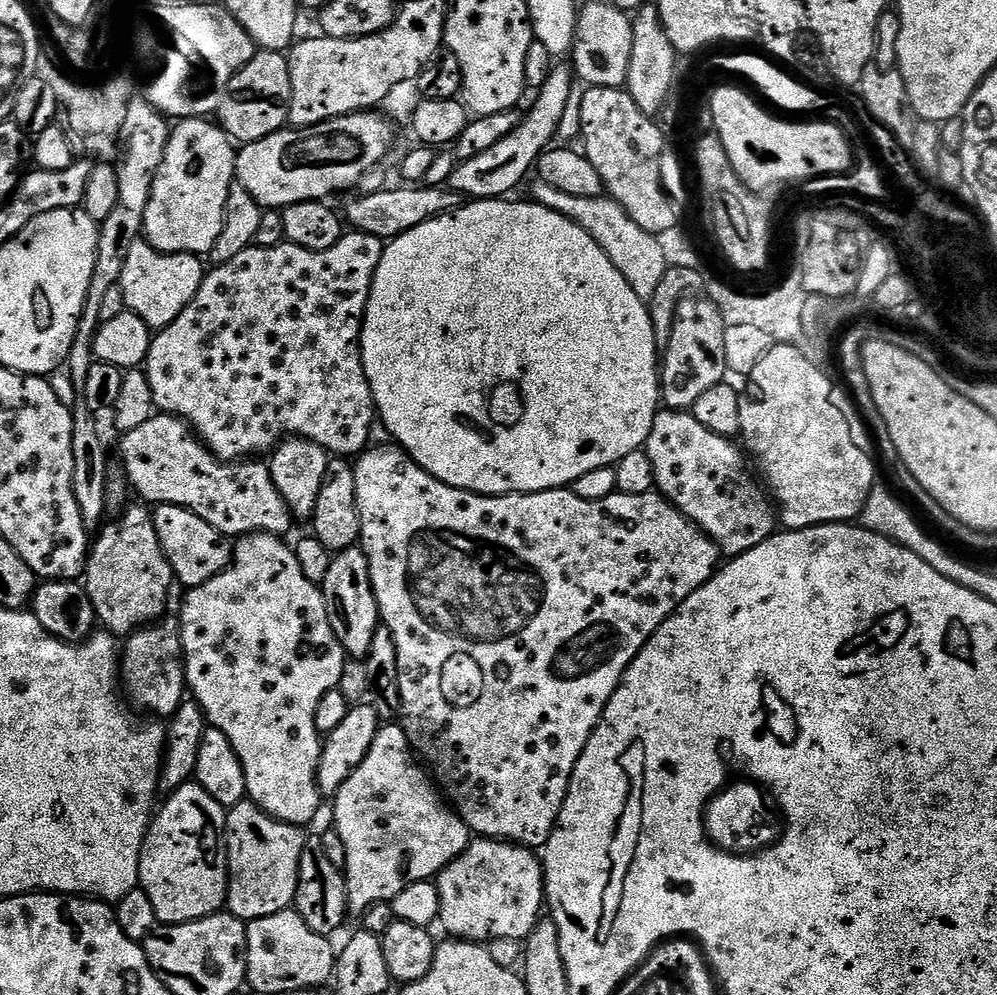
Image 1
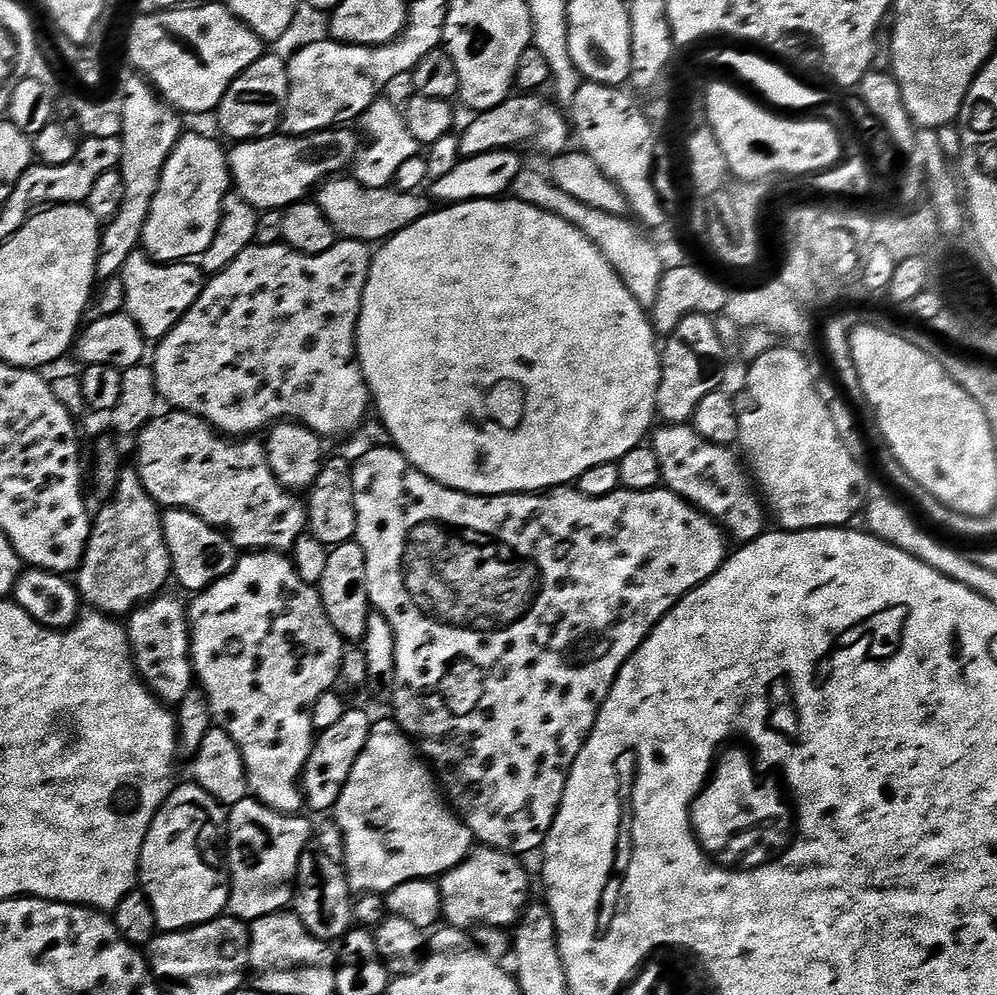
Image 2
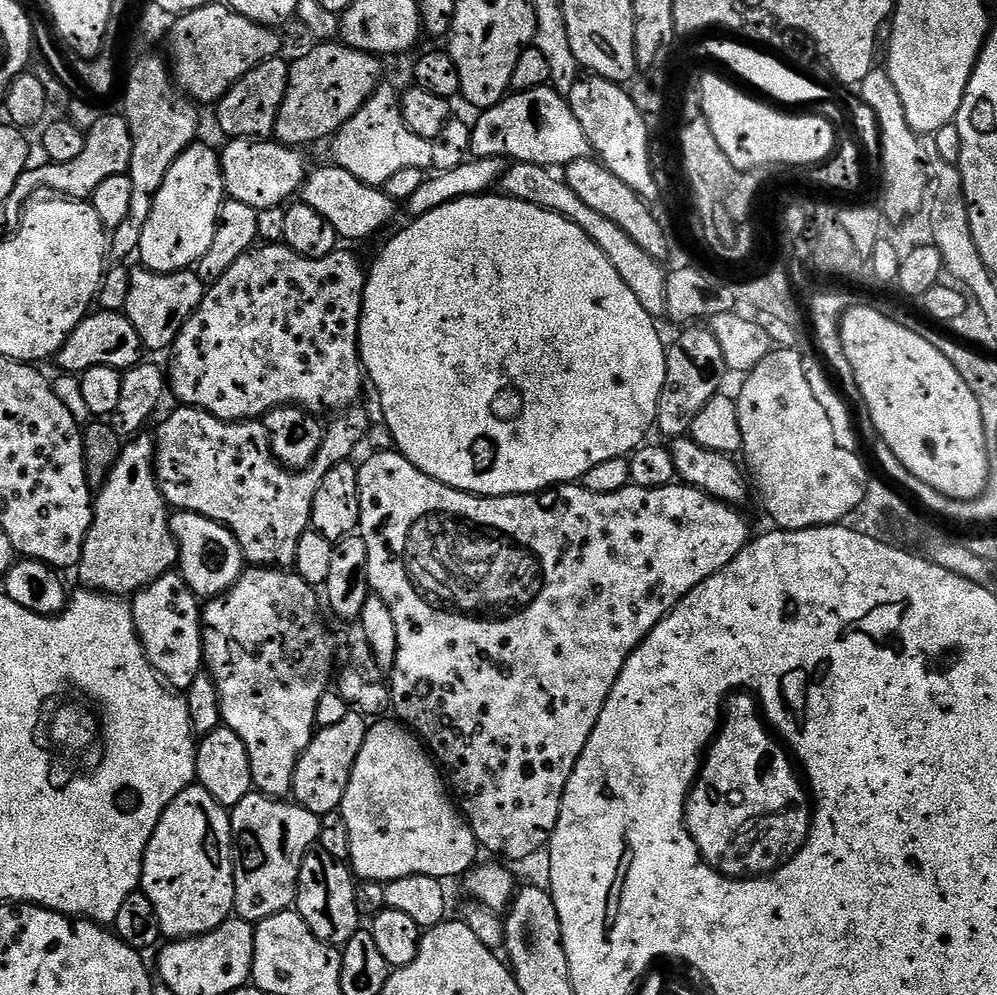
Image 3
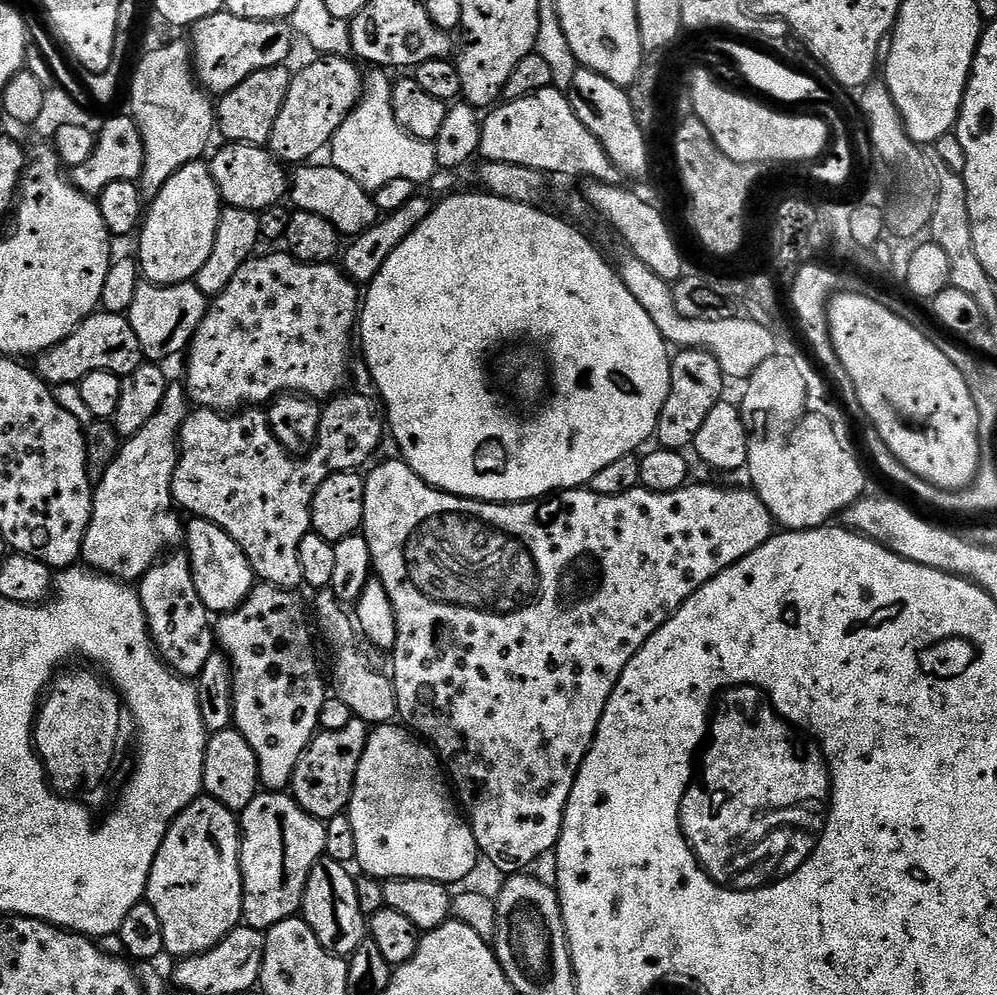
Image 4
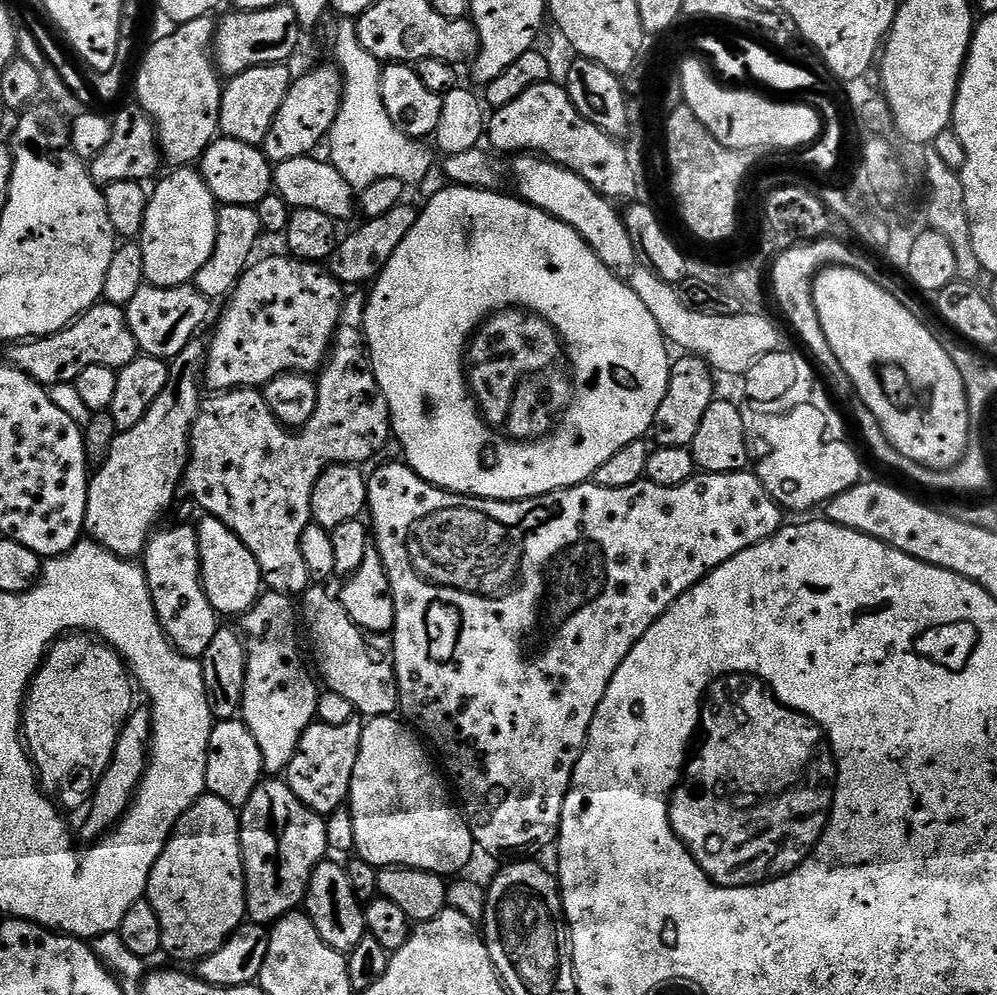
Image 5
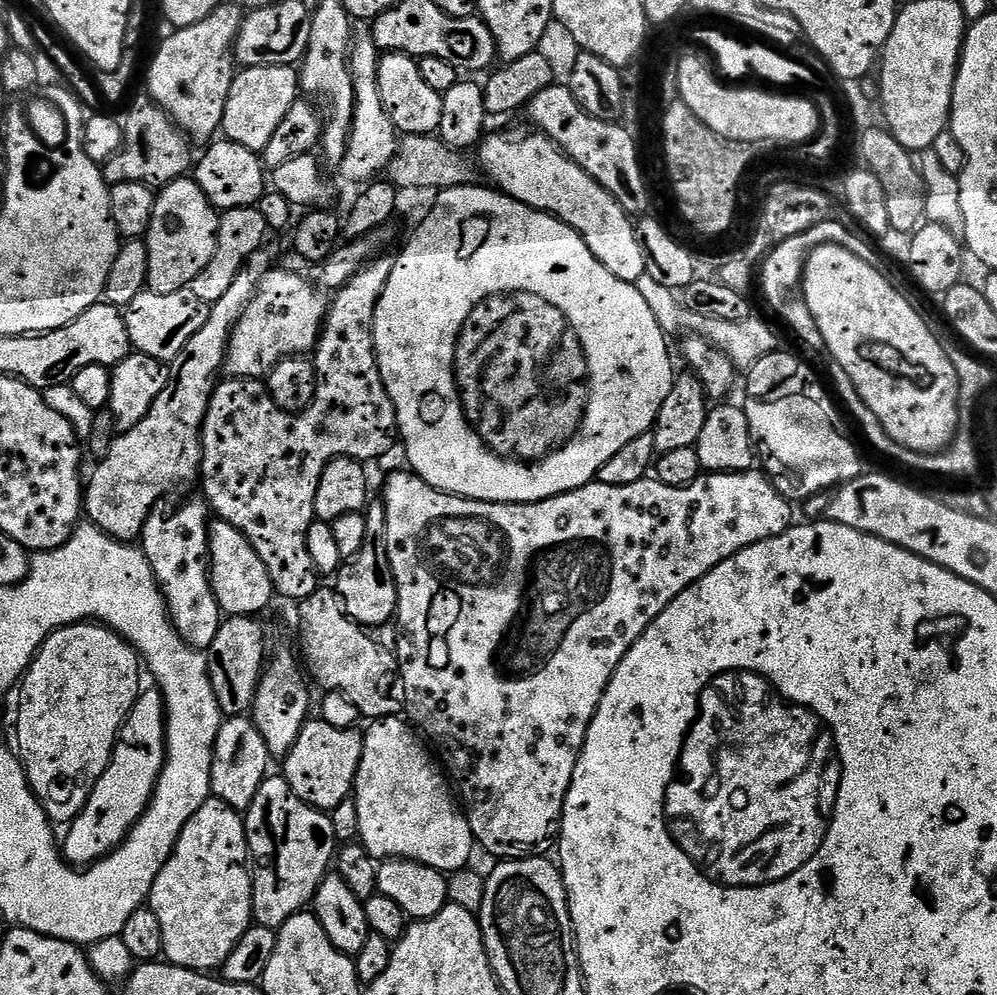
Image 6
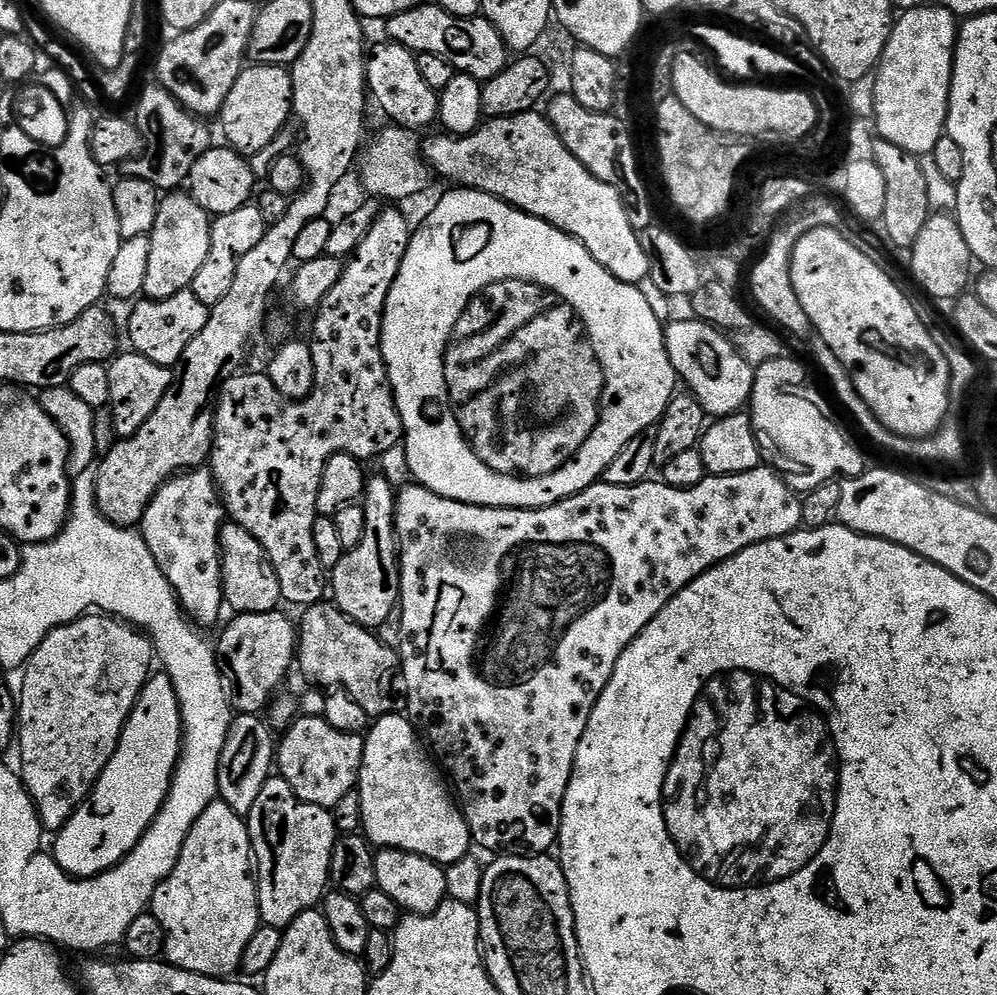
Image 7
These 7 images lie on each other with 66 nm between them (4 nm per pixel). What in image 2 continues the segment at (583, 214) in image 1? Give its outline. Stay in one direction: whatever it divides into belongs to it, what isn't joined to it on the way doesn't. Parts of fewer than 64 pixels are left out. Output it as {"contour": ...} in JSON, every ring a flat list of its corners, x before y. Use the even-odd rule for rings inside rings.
{"contour":[[528,166,521,167,518,178,514,178,510,192,523,204,529,204,535,208,541,208,543,212,562,217,566,222,573,224,582,235,590,238,590,242,606,258,606,262,610,262,618,278,622,278,626,290,634,294,636,301,645,310,651,310,658,298,658,286,666,269,664,260,659,257,656,241,651,235,642,231,639,223,631,224,632,220,628,216,615,216,608,214,606,210,594,210,594,206,586,206,586,202,578,202,578,198,558,190,558,186,554,186,552,179,545,173,543,176,542,173,535,172]]}

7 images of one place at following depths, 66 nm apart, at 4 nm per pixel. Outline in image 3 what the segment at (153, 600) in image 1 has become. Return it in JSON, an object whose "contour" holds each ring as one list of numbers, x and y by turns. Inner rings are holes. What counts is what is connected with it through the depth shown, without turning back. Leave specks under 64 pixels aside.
{"contour":[[148,434,137,435,123,445,117,464,95,497,92,525,86,534,78,565,80,580,84,583,81,585,88,590,99,590,105,594,128,598,150,586,150,582,173,571,180,559,180,551,170,530,169,515,170,505,156,481,156,441]]}

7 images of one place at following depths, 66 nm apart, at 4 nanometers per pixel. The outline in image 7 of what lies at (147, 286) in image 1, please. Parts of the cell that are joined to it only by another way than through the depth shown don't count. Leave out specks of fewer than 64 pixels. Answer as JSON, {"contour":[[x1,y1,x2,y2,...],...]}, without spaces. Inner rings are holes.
{"contour":[[190,290,161,300,141,299,134,303,133,313,126,327,128,340,132,343,129,345,146,358,150,358,150,362,175,366,179,364,186,346,190,346,202,326,206,326,209,311,205,304,194,298]]}

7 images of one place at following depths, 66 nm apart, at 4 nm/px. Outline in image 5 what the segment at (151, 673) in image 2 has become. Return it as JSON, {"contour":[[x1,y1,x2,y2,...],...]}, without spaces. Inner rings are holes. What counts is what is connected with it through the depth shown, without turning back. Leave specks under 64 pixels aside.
{"contour":[[190,523,163,528,153,532,142,557,150,598,167,643,173,644,186,658,200,660,206,654,206,646,210,646,214,634,222,626,222,620,214,606,210,606,210,598,206,598,200,581,200,555,195,527]]}

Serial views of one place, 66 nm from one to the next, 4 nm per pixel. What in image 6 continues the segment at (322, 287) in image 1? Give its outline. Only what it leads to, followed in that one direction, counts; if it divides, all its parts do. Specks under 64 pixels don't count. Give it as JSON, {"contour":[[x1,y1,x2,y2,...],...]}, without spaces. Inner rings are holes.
{"contour":[[275,268,264,273,256,287,256,297,232,327,223,366,229,377,241,380,267,377,269,370,278,366,285,356,311,353,319,341,324,317,328,314,329,297,307,275]]}

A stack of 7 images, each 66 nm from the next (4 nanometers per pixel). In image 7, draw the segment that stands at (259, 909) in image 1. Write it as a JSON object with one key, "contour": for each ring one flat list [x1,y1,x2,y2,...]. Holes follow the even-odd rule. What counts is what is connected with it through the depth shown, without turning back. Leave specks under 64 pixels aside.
{"contour":[[273,774,258,793,258,799,246,817,248,837,252,843,252,859,256,877,256,893,261,921,267,927,285,929,298,914,313,911,323,901,330,888,330,854,338,839,335,815,327,808,319,808,299,800,284,777]]}

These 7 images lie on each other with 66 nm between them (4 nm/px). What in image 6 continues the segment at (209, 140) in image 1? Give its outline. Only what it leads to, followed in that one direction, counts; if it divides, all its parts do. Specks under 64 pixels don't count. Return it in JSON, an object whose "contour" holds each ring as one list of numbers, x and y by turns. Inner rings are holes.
{"contour":[[181,178,159,189,156,192,156,201,152,207,152,217,148,223,146,237,148,245,147,291,174,294,174,290,182,290,191,286,194,278,198,278,198,274,202,274,206,262,210,262,210,258,214,258,219,225,220,217,217,209,213,208,204,191,196,185,195,179]]}

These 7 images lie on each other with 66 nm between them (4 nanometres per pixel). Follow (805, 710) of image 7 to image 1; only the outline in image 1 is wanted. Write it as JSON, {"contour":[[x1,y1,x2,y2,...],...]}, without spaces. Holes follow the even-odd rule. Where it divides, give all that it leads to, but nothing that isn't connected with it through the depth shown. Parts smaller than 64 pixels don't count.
{"contour":[[729,783,712,797,704,814,704,826,708,839,723,852,751,854,776,843,780,839,782,828,778,823,777,813,770,807,765,793,755,783,740,783,744,784]]}

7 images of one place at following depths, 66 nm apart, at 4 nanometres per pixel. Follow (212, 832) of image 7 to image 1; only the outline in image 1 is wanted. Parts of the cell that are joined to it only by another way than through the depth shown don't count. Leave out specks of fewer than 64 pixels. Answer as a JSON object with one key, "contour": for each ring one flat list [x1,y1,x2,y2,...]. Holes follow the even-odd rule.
{"contour":[[195,782,180,785,169,796,153,815,140,855,139,887,150,898,161,925,213,916,228,899,225,808]]}

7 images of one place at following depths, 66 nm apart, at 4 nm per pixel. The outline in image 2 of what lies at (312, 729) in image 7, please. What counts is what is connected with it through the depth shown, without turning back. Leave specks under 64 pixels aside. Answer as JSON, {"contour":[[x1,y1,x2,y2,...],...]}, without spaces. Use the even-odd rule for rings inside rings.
{"contour":[[349,707,342,714,342,719,330,726,330,730,319,733,312,745,312,753,304,767,302,791,304,803,316,812,331,813,336,807,338,798,350,778,350,770,354,770,354,762,358,762,358,754,366,746,372,736,373,717,368,717,360,708]]}

